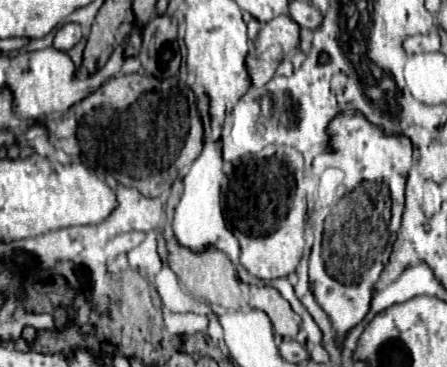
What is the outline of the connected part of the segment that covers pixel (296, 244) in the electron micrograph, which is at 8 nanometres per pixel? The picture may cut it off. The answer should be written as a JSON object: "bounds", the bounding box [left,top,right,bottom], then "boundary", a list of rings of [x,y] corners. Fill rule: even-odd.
{"bounds":[240,184,306,280],"boundary":[[[296,184],[296,192],[292,192],[292,212],[288,212],[288,220],[272,232],[272,236],[260,236],[260,240],[252,240],[252,236],[240,236],[240,264],[260,280],[274,280],[288,276],[296,270],[302,252],[304,252],[304,224],[306,224],[306,202],[300,184]]]}

